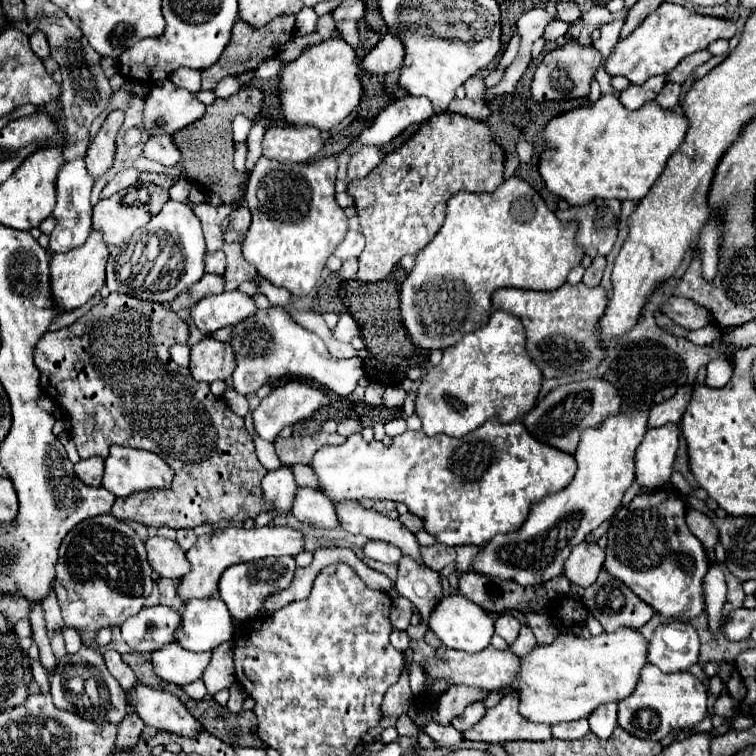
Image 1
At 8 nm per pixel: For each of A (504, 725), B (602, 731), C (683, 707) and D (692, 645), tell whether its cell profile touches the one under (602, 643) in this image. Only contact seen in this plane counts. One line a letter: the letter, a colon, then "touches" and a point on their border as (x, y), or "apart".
A: touches (521, 714)
B: touches (599, 706)
C: touches (635, 686)
D: touches (646, 652)

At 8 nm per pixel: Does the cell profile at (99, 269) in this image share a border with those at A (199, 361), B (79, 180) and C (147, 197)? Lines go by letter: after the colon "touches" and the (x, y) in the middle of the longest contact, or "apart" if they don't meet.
A: apart
B: touches (74, 247)
C: touches (102, 237)

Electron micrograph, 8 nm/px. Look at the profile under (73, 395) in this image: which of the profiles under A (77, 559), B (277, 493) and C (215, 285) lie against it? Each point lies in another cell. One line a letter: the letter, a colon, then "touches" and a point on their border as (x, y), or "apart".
A: touches (118, 517)
B: touches (262, 492)
C: touches (172, 309)

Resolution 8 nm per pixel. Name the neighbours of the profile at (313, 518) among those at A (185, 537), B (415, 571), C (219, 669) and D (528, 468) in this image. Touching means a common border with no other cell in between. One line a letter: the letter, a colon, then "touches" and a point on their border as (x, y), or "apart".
A: apart
B: apart
C: apart
D: touches (325, 495)

